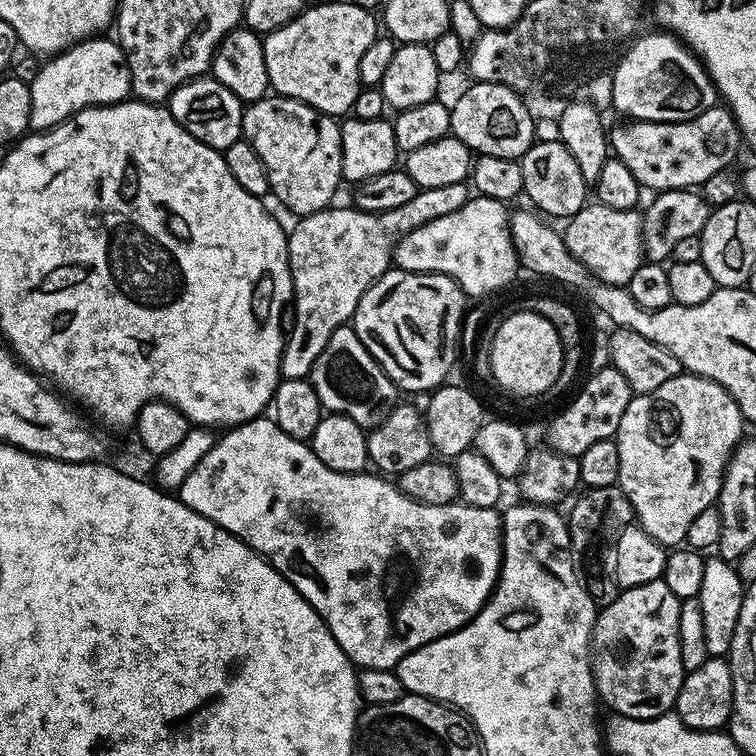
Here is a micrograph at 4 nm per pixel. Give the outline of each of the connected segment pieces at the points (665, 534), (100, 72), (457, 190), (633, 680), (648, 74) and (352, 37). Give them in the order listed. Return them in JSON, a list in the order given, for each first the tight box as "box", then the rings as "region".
[{"box":[614,374,746,550],"region":[[[681,374],[662,382],[658,390],[633,395],[614,437],[618,446],[618,487],[630,502],[635,523],[650,538],[668,550],[685,543],[690,522],[719,501],[724,469],[732,449],[745,435],[744,428],[746,421],[734,397],[721,384],[704,376]]]},{"box":[29,38,132,130],"region":[[[89,38],[81,40],[79,44],[72,45],[64,52],[41,63],[37,77],[30,85],[30,122],[29,129],[43,130],[53,128],[55,124],[61,124],[69,120],[75,112],[84,108],[98,108],[101,104],[118,104],[122,100],[129,99],[132,83],[130,82],[130,66],[126,62],[126,54],[121,50],[115,39]]]},{"box":[280,183,470,380],"region":[[[467,183],[454,186],[438,186],[417,191],[410,202],[402,206],[394,206],[394,210],[381,212],[364,212],[355,206],[336,208],[329,206],[320,212],[299,217],[296,225],[288,232],[288,265],[292,271],[292,300],[296,304],[296,321],[292,324],[292,332],[287,333],[284,356],[280,359],[280,374],[286,380],[302,380],[311,373],[318,354],[330,342],[330,334],[334,330],[345,327],[356,313],[362,294],[378,277],[389,271],[394,260],[396,243],[410,230],[438,218],[442,214],[450,214],[458,210],[470,199],[470,188]]]},{"box":[592,578,685,720],"region":[[[663,578],[654,582],[646,582],[642,586],[634,586],[633,588],[625,588],[614,598],[614,602],[610,602],[610,606],[600,608],[596,613],[596,625],[592,627],[592,676],[596,680],[596,694],[601,701],[604,700],[612,707],[611,711],[618,716],[626,718],[638,718],[639,720],[649,720],[655,716],[661,716],[664,712],[673,711],[676,699],[680,693],[680,687],[685,678],[685,670],[682,666],[682,654],[678,646],[678,614],[680,613],[680,600],[674,594],[674,590],[670,590],[670,586],[666,586]]]},{"box":[611,30,718,122],"region":[[[667,30],[648,32],[641,40],[633,39],[628,53],[611,69],[614,78],[614,98],[612,108],[621,112],[621,117],[633,120],[653,120],[654,122],[682,122],[692,120],[707,108],[715,108],[718,104],[716,84],[708,75],[703,60],[678,36]]]},{"box":[263,2,378,118],"region":[[[350,2],[316,4],[313,8],[312,5],[305,7],[300,16],[291,20],[286,26],[267,33],[263,37],[263,42],[266,74],[271,91],[281,96],[289,96],[291,100],[301,100],[303,104],[317,108],[319,112],[325,112],[333,118],[351,113],[362,87],[360,83],[362,54],[366,54],[366,50],[370,50],[370,46],[378,39],[378,20],[372,16],[375,15],[369,9],[354,6]]]}]

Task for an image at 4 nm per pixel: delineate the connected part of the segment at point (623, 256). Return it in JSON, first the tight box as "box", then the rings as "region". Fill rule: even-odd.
{"box":[562,202,645,286],"region":[[[599,202],[585,203],[567,221],[562,228],[562,235],[568,252],[582,262],[597,280],[603,284],[619,284],[627,286],[630,278],[634,278],[634,270],[645,263],[644,226],[639,211],[614,210]]]}

